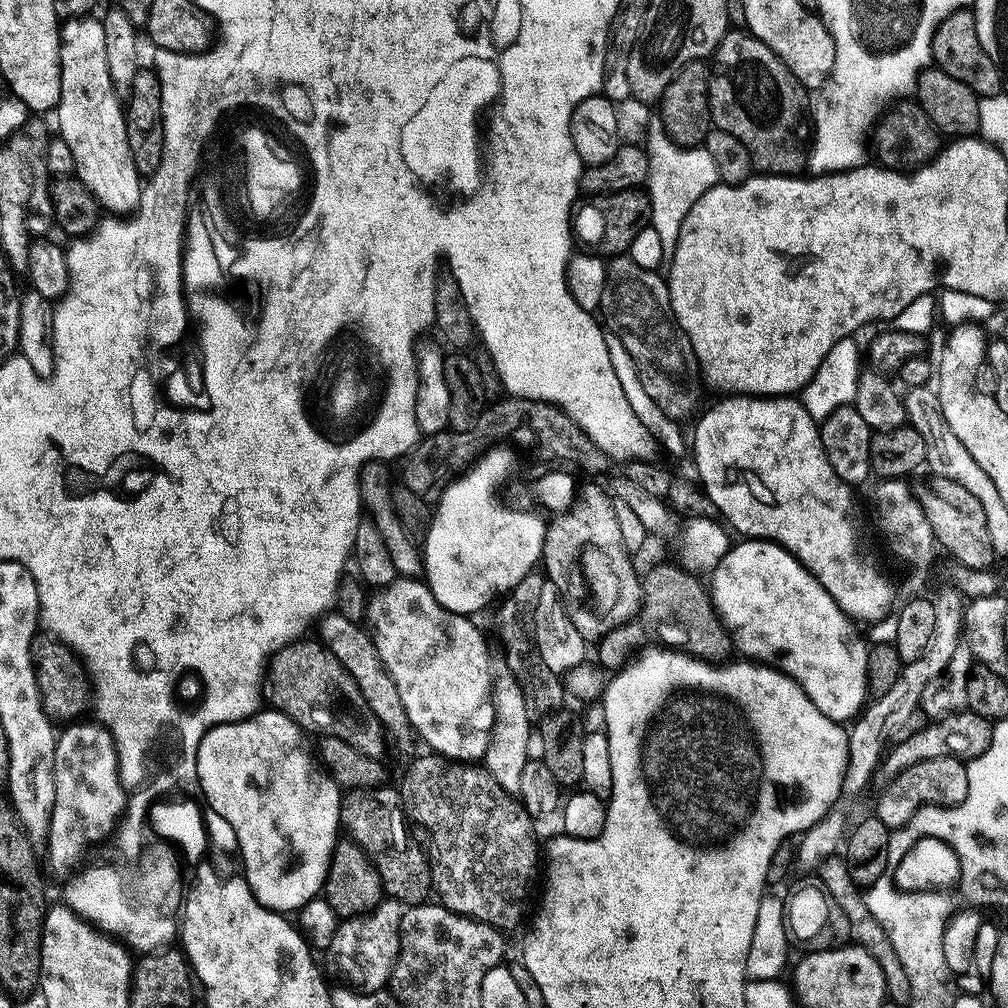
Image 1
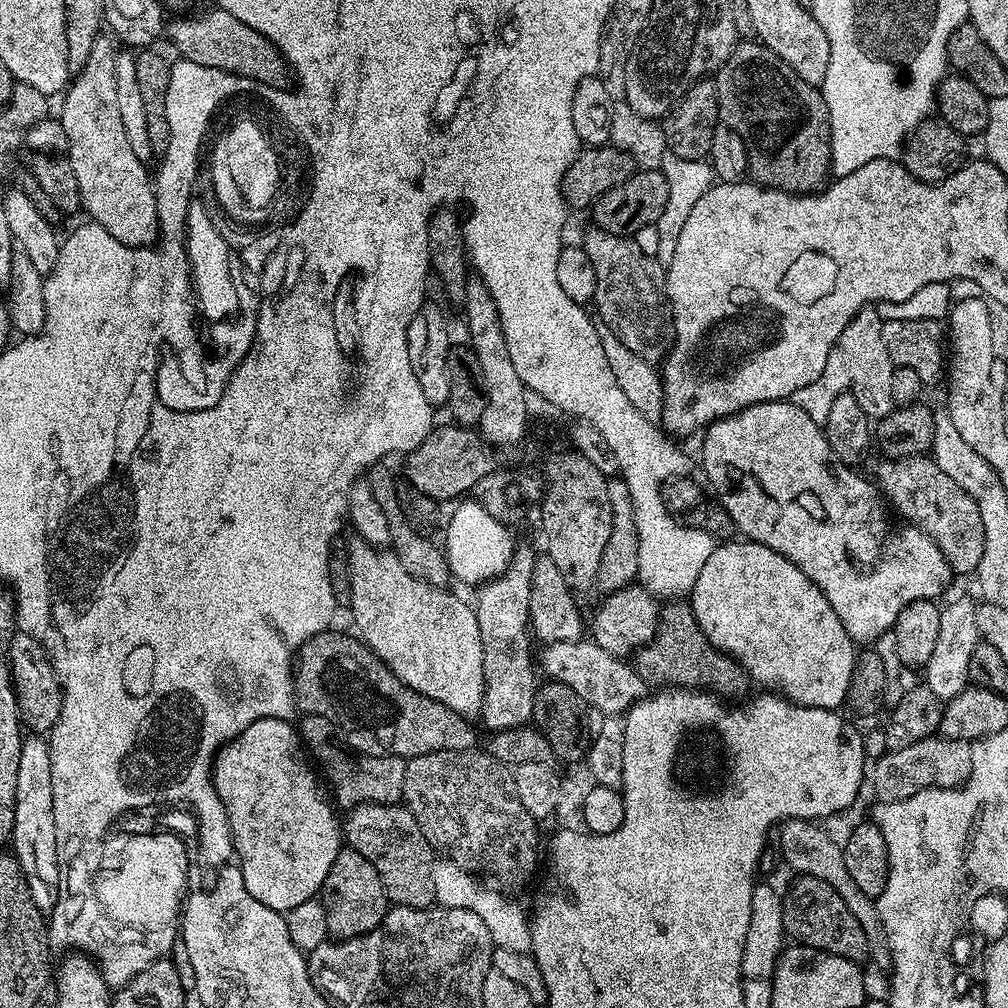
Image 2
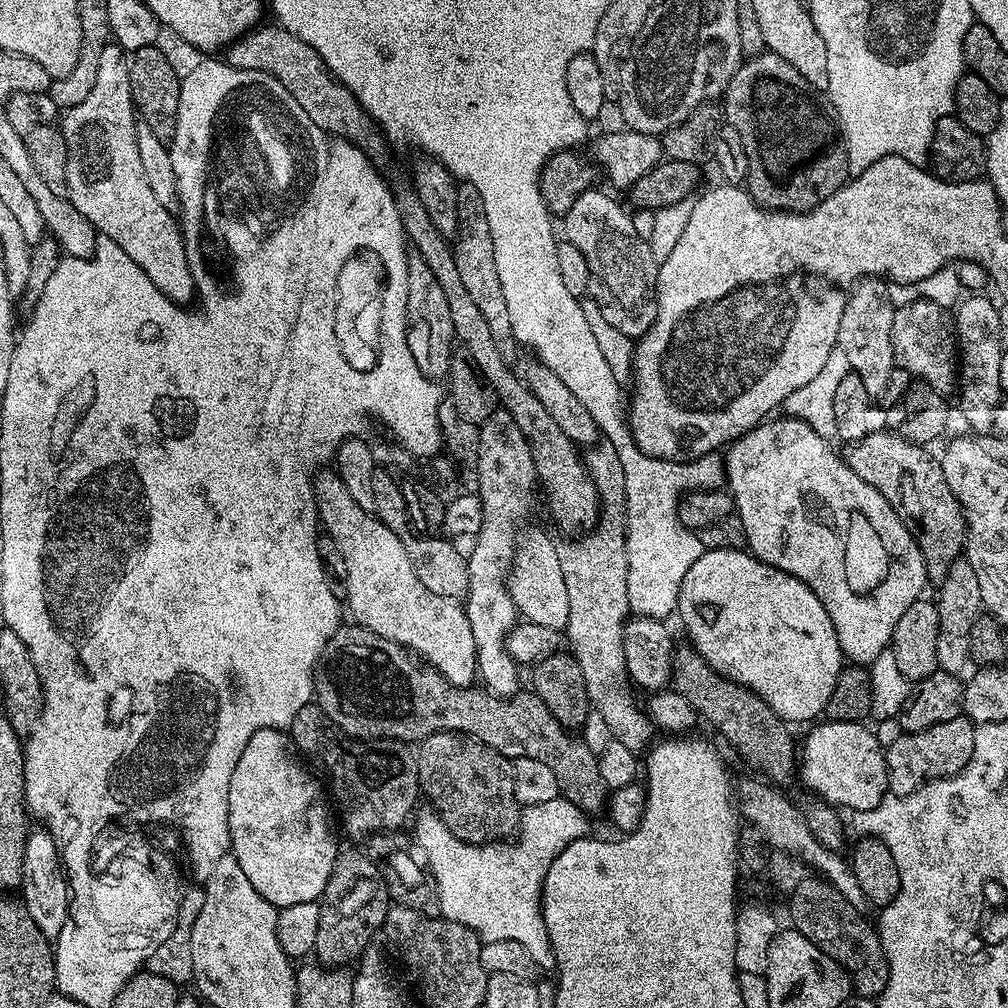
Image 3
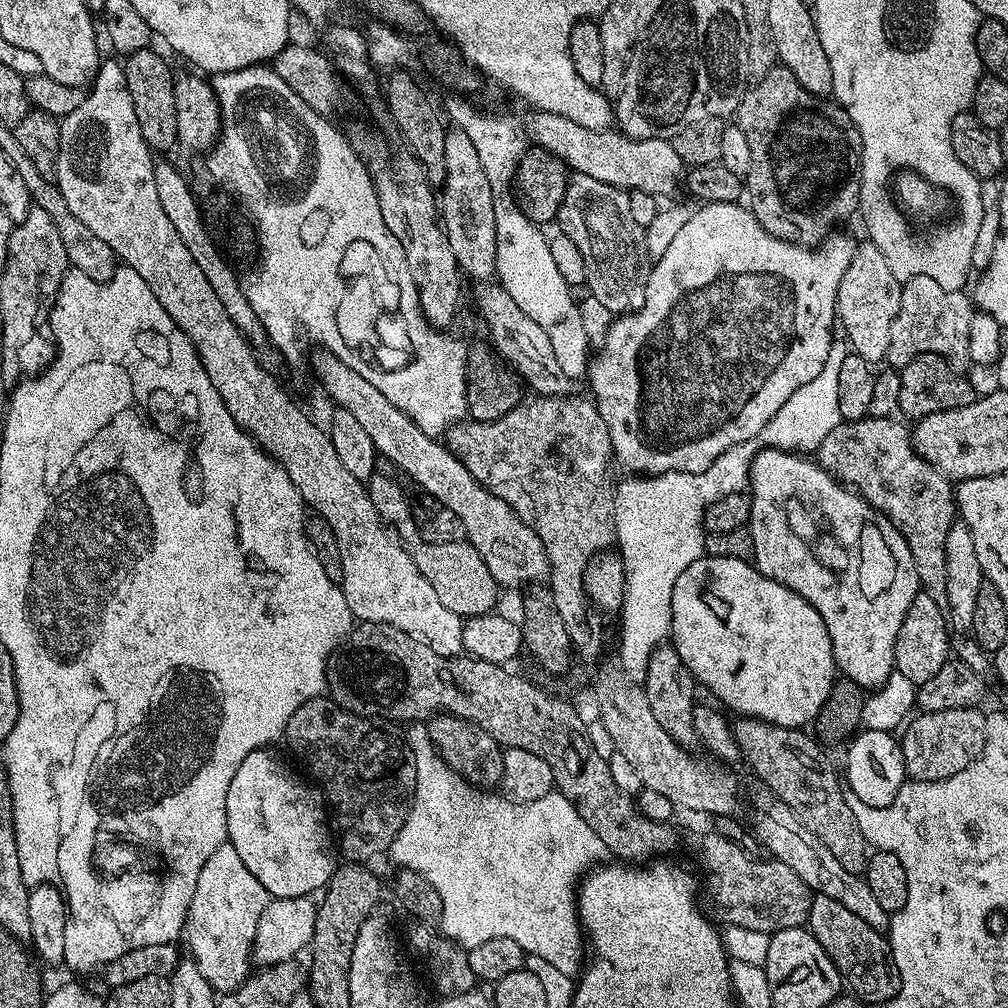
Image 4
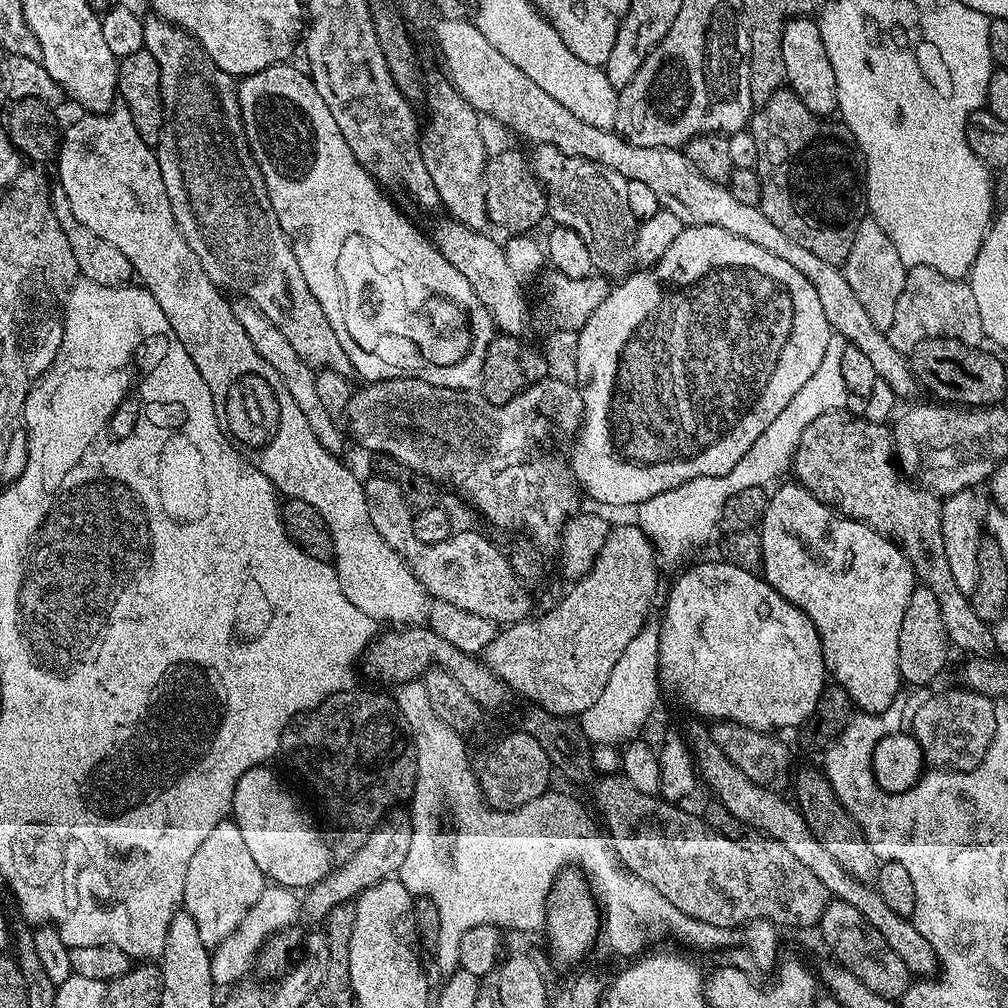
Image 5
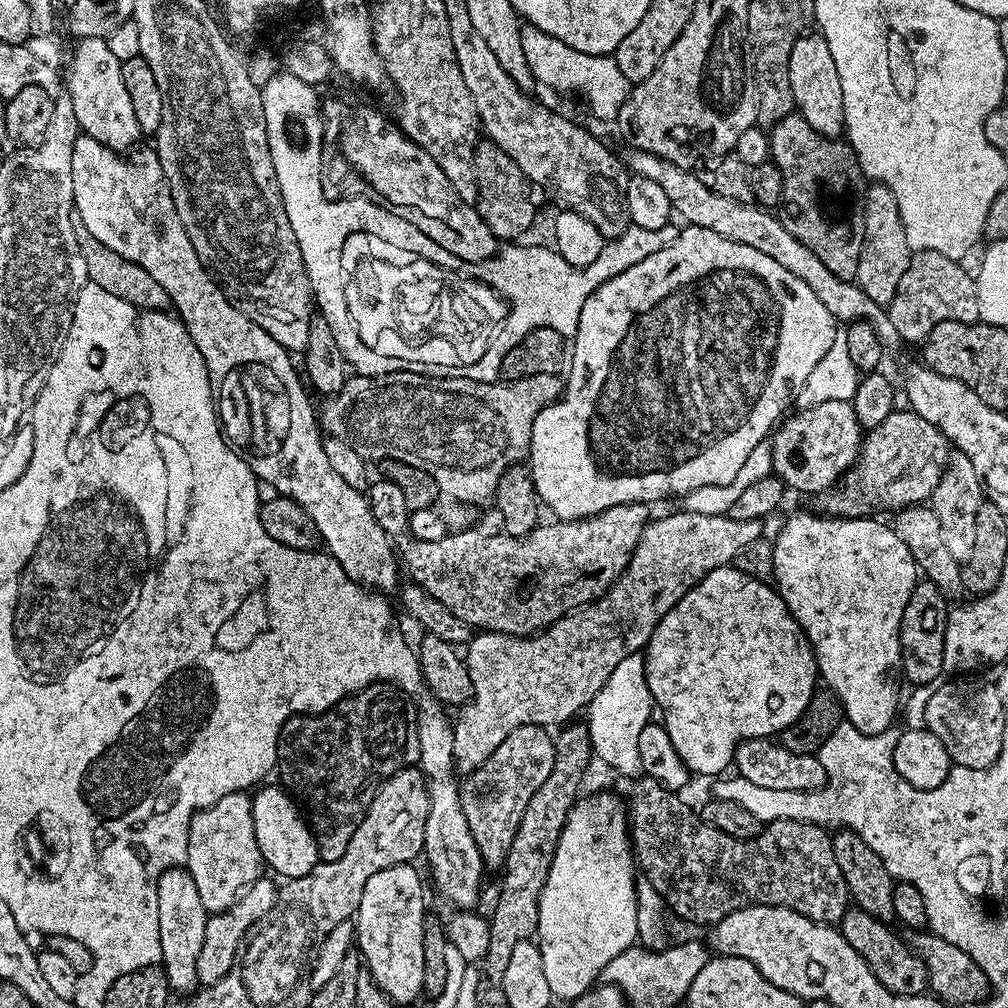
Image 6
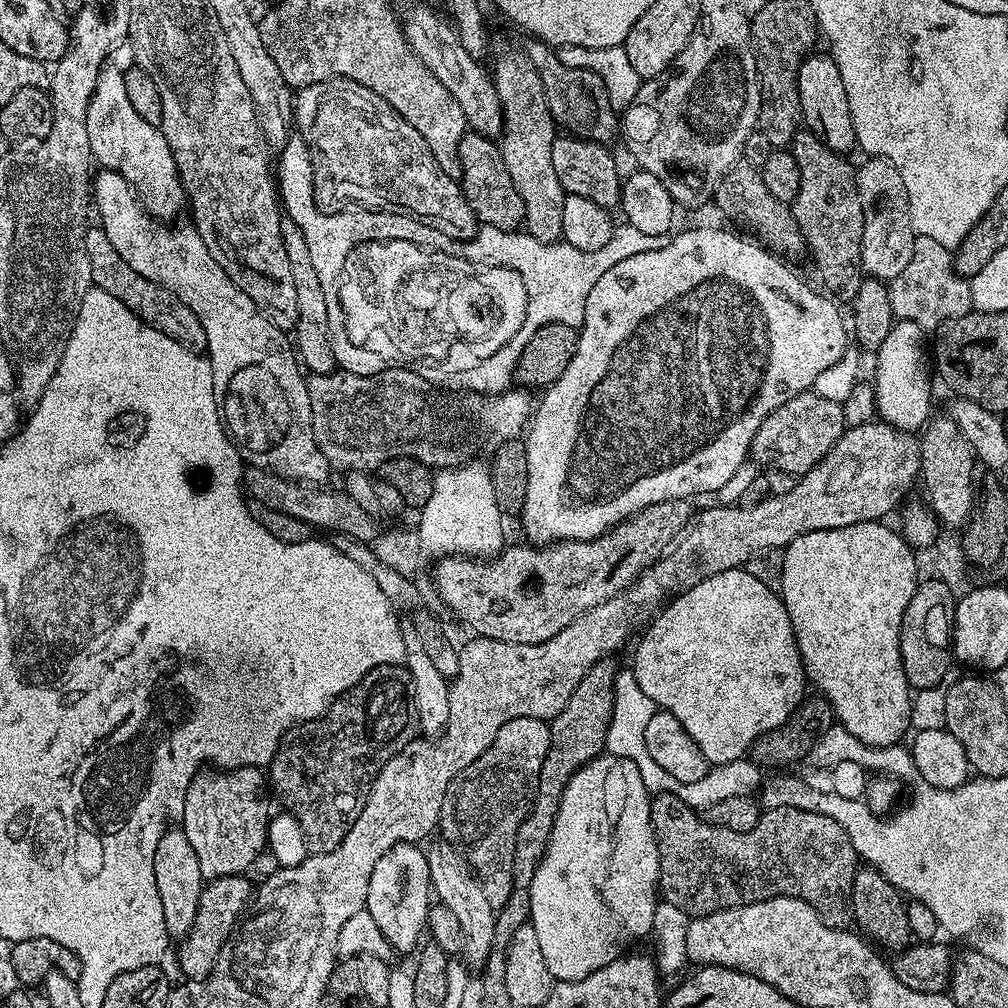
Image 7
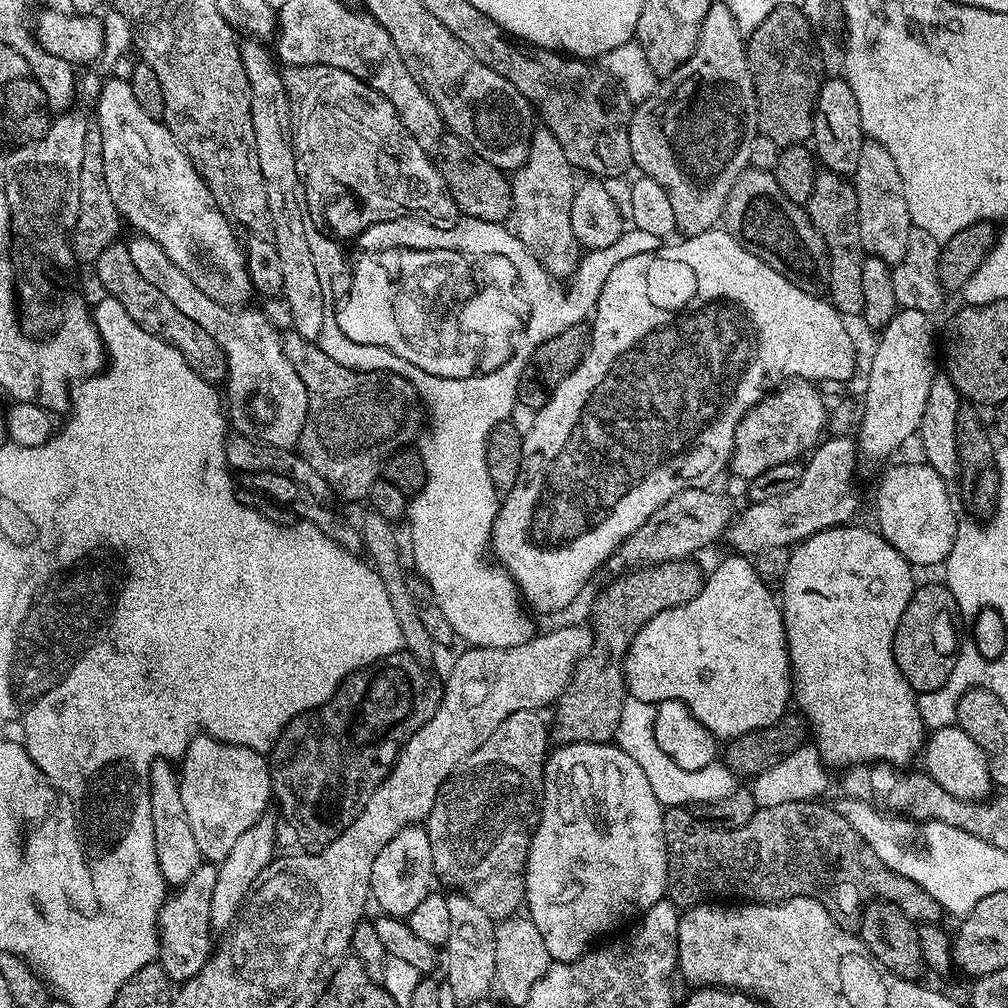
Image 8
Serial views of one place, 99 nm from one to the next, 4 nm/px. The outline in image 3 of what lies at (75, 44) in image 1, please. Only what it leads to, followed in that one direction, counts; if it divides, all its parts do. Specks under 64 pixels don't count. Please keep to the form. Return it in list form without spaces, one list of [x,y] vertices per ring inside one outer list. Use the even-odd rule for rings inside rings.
[[[110,42],[106,47],[102,50],[102,58],[98,61],[98,74],[96,75],[96,79],[94,81],[94,90],[90,90],[90,95],[84,99],[82,102],[78,102],[78,106],[74,106],[73,108],[67,109],[63,113],[62,116],[62,131],[64,133],[64,137],[66,138],[66,146],[68,147],[68,161],[66,162],[66,190],[68,191],[67,198],[68,200],[76,207],[78,210],[78,214],[82,214],[82,218],[86,218],[97,230],[99,235],[105,236],[106,238],[110,238],[114,241],[114,243],[120,247],[121,252],[125,252],[125,254],[130,257],[133,262],[138,262],[138,266],[142,270],[142,274],[146,274],[146,278],[150,278],[150,282],[154,282],[154,286],[158,286],[158,290],[162,290],[162,294],[166,294],[166,298],[170,298],[174,301],[175,304],[184,306],[189,302],[188,299],[193,299],[194,296],[194,285],[192,282],[192,265],[190,263],[190,252],[184,243],[184,235],[180,232],[180,225],[178,223],[177,217],[173,215],[169,208],[166,206],[162,206],[162,202],[158,202],[158,198],[154,198],[154,194],[150,190],[150,186],[146,183],[146,173],[142,171],[142,161],[140,161],[140,157],[138,155],[138,138],[136,137],[136,126],[138,123],[138,114],[136,110],[136,105],[132,103],[132,91],[130,90],[130,70],[128,69],[128,61],[129,57],[126,55],[123,48],[120,47],[119,44],[115,42]]]

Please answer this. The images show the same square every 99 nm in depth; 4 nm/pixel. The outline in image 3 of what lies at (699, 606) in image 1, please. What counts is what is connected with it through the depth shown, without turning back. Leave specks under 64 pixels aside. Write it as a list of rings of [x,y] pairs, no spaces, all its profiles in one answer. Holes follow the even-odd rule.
[[[691,646],[677,647],[672,658],[671,687],[682,698],[690,702],[701,721],[708,720],[712,728],[717,728],[728,739],[728,744],[749,764],[760,772],[765,772],[773,785],[784,786],[788,779],[793,779],[798,768],[798,744],[792,741],[788,733],[789,725],[781,720],[758,694],[746,686],[726,678],[709,666],[706,658],[698,654]]]

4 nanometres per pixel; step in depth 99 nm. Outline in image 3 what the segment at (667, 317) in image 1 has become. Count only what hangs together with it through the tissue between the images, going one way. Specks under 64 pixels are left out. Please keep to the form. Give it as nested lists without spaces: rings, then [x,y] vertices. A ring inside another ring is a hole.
[[[599,187],[586,189],[562,218],[563,239],[568,240],[586,257],[590,266],[587,295],[598,304],[615,330],[629,338],[645,336],[656,320],[656,283],[658,261],[650,254],[647,240],[638,238],[629,209],[624,209],[612,196],[599,192]]]

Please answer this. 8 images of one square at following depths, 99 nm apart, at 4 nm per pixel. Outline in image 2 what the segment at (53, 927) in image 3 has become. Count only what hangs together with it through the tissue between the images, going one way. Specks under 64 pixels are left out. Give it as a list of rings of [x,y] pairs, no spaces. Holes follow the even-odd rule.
[[[40,734],[25,735],[22,742],[22,759],[18,762],[18,790],[10,848],[20,862],[30,895],[43,914],[51,914],[54,910],[62,879],[62,866],[58,862],[56,820],[58,813],[54,810],[54,782],[48,741]]]

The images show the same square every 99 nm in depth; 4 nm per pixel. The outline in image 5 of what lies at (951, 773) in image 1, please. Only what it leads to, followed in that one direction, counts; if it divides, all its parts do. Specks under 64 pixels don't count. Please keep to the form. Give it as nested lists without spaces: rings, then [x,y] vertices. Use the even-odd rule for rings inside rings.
[[[958,686],[949,692],[940,692],[929,695],[926,702],[922,702],[918,714],[914,714],[914,722],[910,729],[910,734],[920,744],[921,751],[924,752],[925,765],[934,767],[936,770],[944,772],[969,772],[974,770],[984,761],[986,754],[990,750],[990,742],[994,738],[994,710],[996,704],[994,700],[986,694],[974,692],[968,687]]]

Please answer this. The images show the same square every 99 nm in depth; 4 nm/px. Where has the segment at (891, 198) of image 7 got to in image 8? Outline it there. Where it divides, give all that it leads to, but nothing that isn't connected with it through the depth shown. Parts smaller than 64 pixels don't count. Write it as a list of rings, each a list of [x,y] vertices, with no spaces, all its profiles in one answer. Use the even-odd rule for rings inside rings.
[[[871,138],[865,139],[854,183],[858,198],[860,241],[864,243],[864,251],[895,266],[906,255],[906,242],[914,225],[906,206],[902,174],[898,174],[898,166],[894,166],[894,158],[890,158],[890,150],[886,150],[886,146]]]

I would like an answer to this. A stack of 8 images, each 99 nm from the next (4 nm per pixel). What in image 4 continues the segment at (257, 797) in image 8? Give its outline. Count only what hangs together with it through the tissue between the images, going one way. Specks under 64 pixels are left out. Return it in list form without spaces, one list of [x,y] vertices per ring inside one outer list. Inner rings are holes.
[[[226,842],[218,846],[218,850],[206,858],[206,866],[202,866],[202,874],[198,874],[198,886],[194,886],[194,898],[190,898],[183,931],[186,936],[188,932],[190,958],[217,993],[232,992],[249,979],[252,939],[269,899],[262,882],[246,870],[246,862],[242,862],[232,844]]]

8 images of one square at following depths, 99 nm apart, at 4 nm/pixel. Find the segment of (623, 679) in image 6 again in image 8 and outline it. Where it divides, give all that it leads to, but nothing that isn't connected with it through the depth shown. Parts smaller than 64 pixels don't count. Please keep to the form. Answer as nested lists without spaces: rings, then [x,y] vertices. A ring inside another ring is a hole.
[[[625,699],[622,706],[622,722],[618,722],[616,747],[621,748],[638,766],[642,766],[642,774],[646,774],[646,782],[650,782],[650,790],[654,790],[654,798],[665,809],[688,808],[698,804],[718,802],[718,798],[727,798],[734,794],[738,787],[738,778],[722,762],[702,766],[702,770],[682,770],[672,763],[672,759],[658,746],[654,738],[654,718],[656,717],[656,705],[641,700]]]

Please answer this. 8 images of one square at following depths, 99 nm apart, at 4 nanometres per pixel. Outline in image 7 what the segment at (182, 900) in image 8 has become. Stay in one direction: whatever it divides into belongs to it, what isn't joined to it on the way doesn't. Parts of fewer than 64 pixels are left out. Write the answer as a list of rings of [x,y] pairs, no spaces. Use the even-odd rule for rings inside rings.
[[[244,874],[223,876],[205,883],[204,889],[200,892],[198,914],[194,914],[194,926],[188,931],[187,936],[179,941],[180,972],[184,980],[205,980],[210,970],[214,970],[214,962],[222,946],[236,929],[254,895],[254,884],[251,884],[248,878]]]

